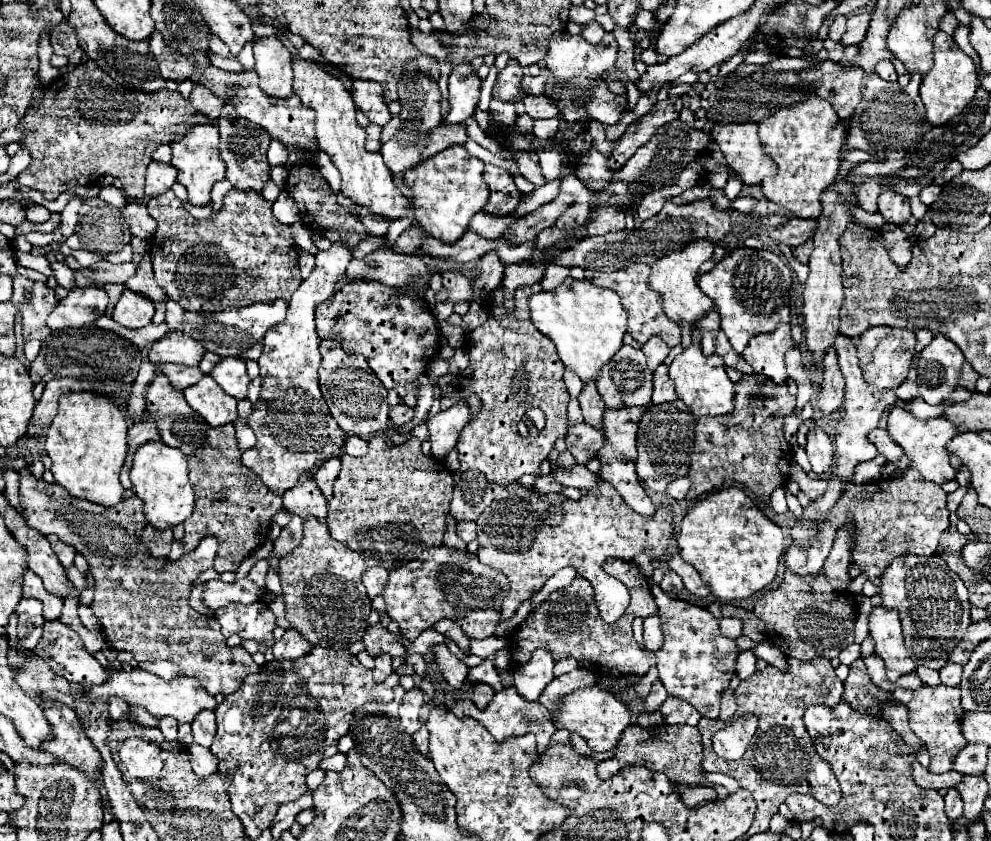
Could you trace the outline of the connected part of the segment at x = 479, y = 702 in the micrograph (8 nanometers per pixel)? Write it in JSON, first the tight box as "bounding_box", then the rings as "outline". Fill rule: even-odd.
{"bounding_box":[471,683,495,709],"outline":[[[475,683],[475,687],[473,687],[473,697],[471,697],[471,699],[473,699],[473,703],[475,703],[479,709],[485,709],[493,695],[495,695],[495,691],[493,691],[487,683]]]}

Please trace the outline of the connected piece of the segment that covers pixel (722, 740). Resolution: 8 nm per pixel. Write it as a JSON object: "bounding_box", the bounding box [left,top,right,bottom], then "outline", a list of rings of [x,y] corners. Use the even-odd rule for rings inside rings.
{"bounding_box":[713,715,757,759],"outline":[[[743,715],[713,735],[713,749],[723,759],[741,759],[757,729],[755,715]]]}

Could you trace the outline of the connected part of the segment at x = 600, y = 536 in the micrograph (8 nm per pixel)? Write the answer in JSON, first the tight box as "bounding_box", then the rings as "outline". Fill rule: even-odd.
{"bounding_box":[477,481,673,623],"outline":[[[601,481],[601,487],[597,487],[597,491],[581,491],[579,501],[571,501],[571,499],[563,497],[561,493],[541,495],[541,493],[535,493],[535,491],[521,487],[517,483],[513,483],[509,487],[499,485],[499,487],[495,487],[493,493],[495,493],[495,499],[493,499],[495,507],[489,507],[489,511],[487,511],[491,515],[481,515],[481,519],[477,519],[477,541],[479,541],[477,557],[481,563],[493,567],[495,571],[501,571],[509,579],[511,589],[509,589],[509,595],[501,603],[501,621],[511,619],[523,601],[531,599],[533,593],[541,591],[545,581],[551,575],[555,575],[561,567],[569,565],[569,567],[575,567],[575,571],[581,577],[589,579],[589,583],[593,585],[593,589],[597,593],[595,601],[597,601],[601,619],[607,623],[613,623],[625,613],[625,609],[629,605],[629,593],[623,591],[623,585],[617,579],[609,577],[601,565],[609,557],[633,561],[641,553],[647,553],[651,561],[659,561],[669,545],[671,535],[673,535],[673,525],[671,525],[673,513],[669,507],[665,507],[665,505],[657,507],[653,517],[645,519],[639,513],[635,513],[631,507],[625,505],[625,501],[615,491],[615,487],[605,481]]]}

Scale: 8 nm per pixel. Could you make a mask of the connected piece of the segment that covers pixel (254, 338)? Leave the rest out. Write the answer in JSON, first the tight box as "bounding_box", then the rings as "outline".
{"bounding_box":[179,299,287,357],"outline":[[[277,299],[273,303],[255,303],[243,309],[223,309],[217,313],[197,313],[197,311],[185,309],[183,327],[179,331],[183,335],[197,339],[211,353],[217,353],[221,357],[239,357],[251,345],[263,341],[265,333],[275,323],[283,321],[285,315],[287,315],[287,303],[283,299]]]}

